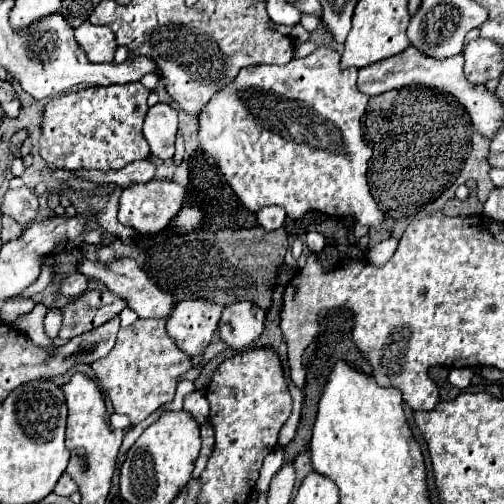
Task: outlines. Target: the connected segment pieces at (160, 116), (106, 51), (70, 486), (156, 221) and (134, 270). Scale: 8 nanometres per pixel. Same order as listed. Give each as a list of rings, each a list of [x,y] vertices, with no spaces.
[[[154,104],[144,118],[144,138],[156,158],[174,156],[174,136],[178,132],[178,110],[170,104]]]
[[[84,22],[76,28],[76,42],[82,46],[88,60],[98,62],[98,64],[114,62],[114,52],[118,48],[118,44],[116,44],[110,28]]]
[[[62,476],[60,480],[58,480],[58,484],[56,484],[56,488],[54,488],[54,492],[58,494],[58,496],[70,496],[70,494],[74,494],[78,490],[78,486],[70,480],[70,476]]]
[[[150,180],[146,184],[130,186],[130,188],[122,190],[118,220],[120,220],[120,224],[130,226],[130,228],[138,230],[140,234],[160,232],[180,212],[182,202],[184,202],[184,194],[186,194],[186,188],[178,186],[176,182],[166,182],[166,180]]]
[[[78,258],[78,268],[80,272],[84,272],[88,278],[96,278],[100,282],[106,284],[106,288],[116,294],[122,296],[128,304],[128,308],[132,308],[140,318],[170,318],[172,312],[172,296],[162,292],[158,286],[154,286],[154,282],[138,268],[138,264],[130,258],[118,258],[112,260],[110,264],[100,264],[100,262],[90,262],[88,258]]]

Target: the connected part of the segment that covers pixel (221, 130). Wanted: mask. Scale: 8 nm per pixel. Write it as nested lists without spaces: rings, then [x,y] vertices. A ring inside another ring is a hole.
[[[320,44],[312,54],[308,54],[306,58],[292,58],[288,64],[284,66],[246,66],[238,72],[238,76],[234,78],[234,82],[230,82],[226,88],[222,88],[220,92],[216,92],[210,102],[202,108],[200,116],[198,116],[198,130],[196,130],[196,140],[198,140],[198,148],[212,156],[222,172],[222,176],[228,180],[230,188],[236,192],[236,196],[240,198],[240,202],[250,210],[250,212],[258,212],[264,206],[280,206],[286,210],[286,216],[292,220],[298,220],[302,216],[306,216],[308,212],[322,212],[328,216],[344,216],[344,218],[352,218],[354,222],[358,222],[360,226],[366,226],[368,230],[374,228],[382,228],[386,224],[386,216],[384,212],[378,208],[378,204],[374,202],[372,194],[370,194],[370,186],[368,186],[368,160],[372,156],[370,146],[364,142],[362,138],[362,116],[368,104],[368,96],[362,94],[358,90],[356,84],[358,78],[358,68],[340,68],[340,54],[332,48],[332,44]]]

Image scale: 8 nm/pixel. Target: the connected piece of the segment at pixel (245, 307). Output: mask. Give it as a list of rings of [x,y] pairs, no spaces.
[[[236,302],[222,310],[218,322],[220,340],[226,348],[234,352],[242,352],[252,346],[264,332],[266,312],[250,302]]]

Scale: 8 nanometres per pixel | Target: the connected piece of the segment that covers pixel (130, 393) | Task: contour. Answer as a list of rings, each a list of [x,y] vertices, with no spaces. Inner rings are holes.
[[[136,320],[136,324],[120,328],[110,354],[92,364],[92,370],[106,396],[112,400],[114,410],[126,414],[132,424],[140,424],[154,410],[172,402],[180,374],[192,368],[190,358],[174,348],[174,340],[166,336],[164,326],[164,320]]]

